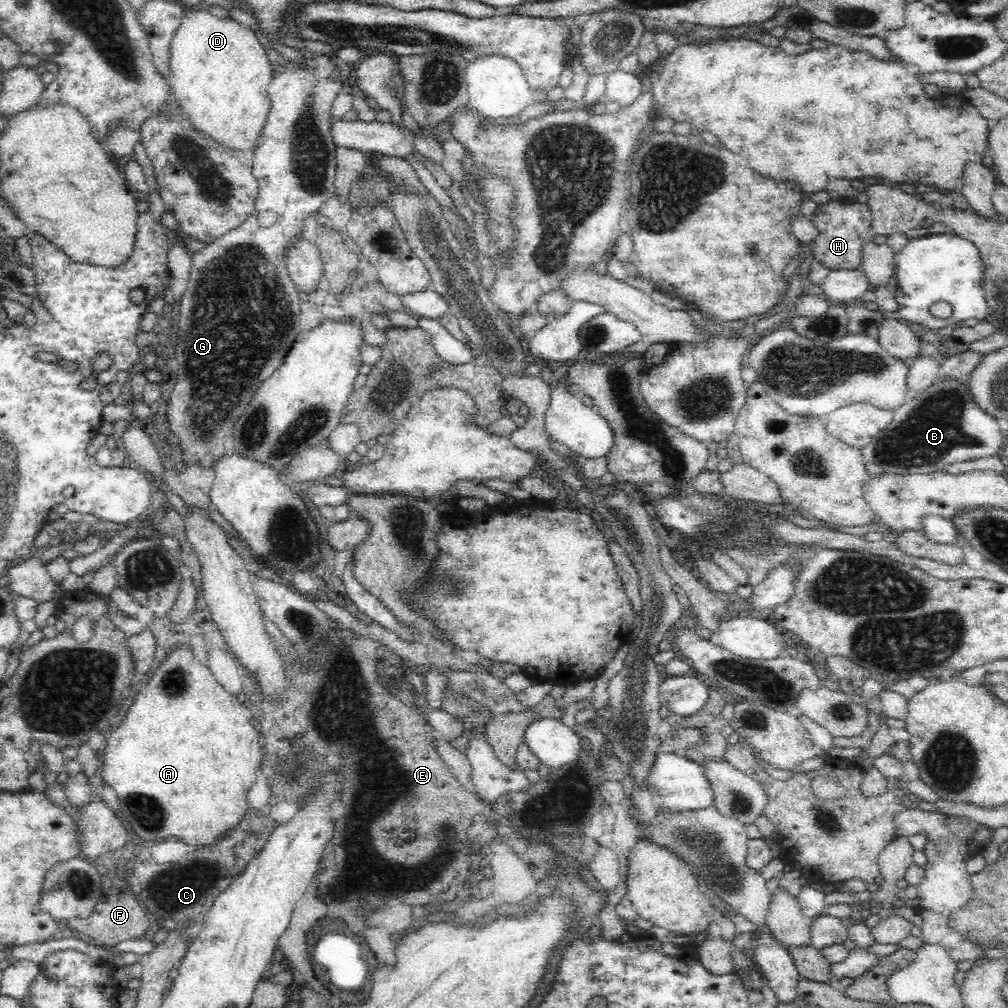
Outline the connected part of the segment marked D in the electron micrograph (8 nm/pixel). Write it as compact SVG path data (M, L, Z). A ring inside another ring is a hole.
M210 12L184 13L184 18L170 43L169 63L169 88L185 120L223 150L254 152L258 148L258 139L271 108L271 98L267 89L273 75L267 49L256 40L255 32L235 19L220 19Z

